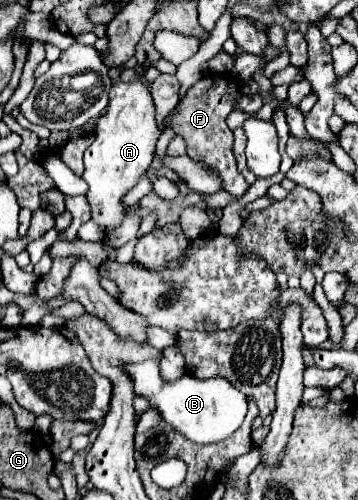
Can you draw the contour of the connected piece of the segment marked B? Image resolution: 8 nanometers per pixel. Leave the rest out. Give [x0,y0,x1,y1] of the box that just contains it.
[124,360,248,444]

